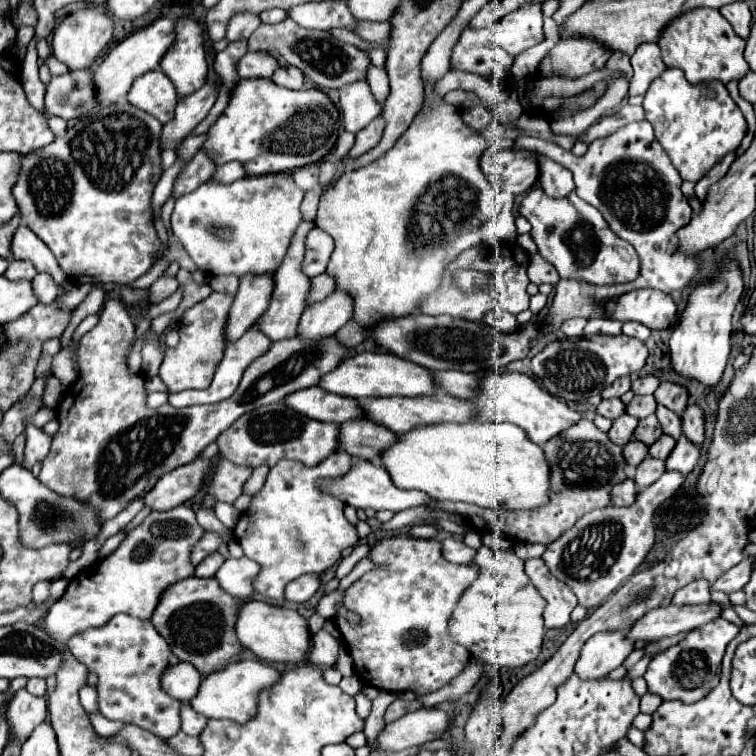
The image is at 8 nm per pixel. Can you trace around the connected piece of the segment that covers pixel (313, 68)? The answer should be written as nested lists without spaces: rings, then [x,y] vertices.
[[[284,19],[276,25],[260,25],[248,41],[248,51],[272,51],[280,53],[288,65],[294,65],[302,69],[302,73],[316,83],[320,89],[340,89],[342,85],[348,85],[352,81],[364,81],[366,71],[370,67],[370,57],[366,51],[356,49],[354,45],[348,45],[344,41],[338,41],[328,31],[312,31],[296,25],[292,19]]]

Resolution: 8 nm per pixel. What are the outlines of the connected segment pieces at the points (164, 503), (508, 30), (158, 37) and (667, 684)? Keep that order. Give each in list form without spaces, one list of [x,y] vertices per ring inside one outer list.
[[[196,459],[188,465],[182,465],[164,477],[154,485],[150,493],[144,495],[144,505],[152,511],[170,511],[184,501],[192,499],[196,491],[200,489],[206,475],[212,471],[212,461]]]
[[[540,3],[524,5],[494,23],[494,41],[512,57],[544,41]]]
[[[160,17],[152,25],[132,33],[122,43],[118,43],[114,49],[110,49],[110,53],[104,57],[104,61],[98,65],[98,69],[94,73],[94,83],[96,83],[100,103],[104,103],[104,105],[116,103],[120,97],[124,97],[128,93],[128,89],[136,77],[158,69],[160,59],[164,57],[164,53],[174,43],[174,37],[176,37],[174,25],[176,25],[176,19]]]
[[[722,617],[690,631],[684,641],[668,647],[666,651],[658,653],[650,661],[650,665],[644,673],[644,679],[648,683],[648,691],[660,695],[664,701],[678,699],[682,703],[694,703],[694,701],[702,699],[718,685],[724,649],[734,637],[738,637],[738,627]]]

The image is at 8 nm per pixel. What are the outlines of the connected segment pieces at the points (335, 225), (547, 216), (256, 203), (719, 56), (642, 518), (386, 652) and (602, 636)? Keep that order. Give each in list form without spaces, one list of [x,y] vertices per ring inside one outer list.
[[[424,83],[424,109],[396,145],[362,169],[344,171],[340,179],[322,193],[314,223],[334,239],[334,251],[326,271],[336,277],[338,289],[354,297],[352,319],[362,327],[368,329],[382,317],[416,313],[420,299],[438,289],[446,265],[482,239],[482,235],[468,233],[476,231],[496,213],[498,189],[490,185],[480,167],[482,151],[486,149],[486,139],[462,121],[458,107],[440,99],[434,85]]]
[[[532,187],[518,211],[532,225],[530,235],[538,245],[538,253],[556,267],[560,277],[586,281],[590,285],[618,285],[638,277],[640,265],[634,247],[612,233],[602,213],[582,201],[574,191],[564,199],[550,199],[540,187]]]
[[[286,173],[242,177],[232,183],[210,179],[176,201],[172,231],[198,269],[208,275],[274,273],[286,255],[294,229],[302,221],[302,199],[304,191]]]
[[[692,9],[684,13],[662,31],[658,45],[666,67],[682,69],[686,79],[696,85],[710,81],[728,85],[730,81],[740,81],[750,71],[744,61],[746,41],[732,31],[732,25],[720,15],[718,9]]]
[[[676,471],[664,473],[656,483],[644,491],[638,491],[638,501],[634,501],[634,505],[608,505],[606,509],[594,509],[586,513],[586,517],[580,517],[574,523],[574,529],[566,531],[546,547],[542,555],[544,563],[548,565],[550,573],[554,573],[554,577],[568,583],[568,587],[578,597],[578,605],[586,609],[598,607],[622,585],[624,579],[628,579],[638,569],[654,545],[654,511],[682,485],[682,481],[684,475]]]
[[[392,537],[382,539],[370,549],[374,569],[364,573],[352,587],[346,589],[344,605],[348,611],[358,615],[358,623],[350,623],[346,617],[336,617],[336,625],[342,633],[342,641],[354,659],[354,673],[382,691],[404,693],[412,691],[418,697],[432,693],[450,683],[468,663],[470,653],[458,645],[448,633],[450,613],[458,597],[478,577],[476,565],[456,565],[444,559],[442,545],[436,539],[414,539],[414,537]]]
[[[630,627],[620,629],[618,633],[596,633],[590,637],[582,647],[574,673],[582,679],[596,679],[620,667],[634,651],[634,641],[630,641],[626,633],[630,633]]]

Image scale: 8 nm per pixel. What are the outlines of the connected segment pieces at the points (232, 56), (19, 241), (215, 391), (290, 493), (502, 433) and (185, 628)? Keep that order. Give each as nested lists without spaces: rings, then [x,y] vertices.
[[[246,41],[230,43],[222,53],[216,55],[216,59],[214,59],[214,71],[222,79],[218,101],[214,103],[214,107],[210,109],[210,113],[206,115],[206,119],[192,133],[206,133],[210,129],[210,125],[218,119],[218,115],[224,113],[224,109],[226,109],[226,105],[230,101],[230,93],[232,93],[232,89],[236,87],[236,83],[240,79],[236,65],[238,65],[238,61],[244,55],[246,55]]]
[[[20,225],[14,241],[12,241],[12,255],[18,259],[28,259],[34,263],[38,273],[48,273],[58,287],[64,287],[64,283],[68,281],[68,277],[62,273],[54,253],[50,253],[50,247],[44,245],[44,241],[30,229],[26,229],[26,225]]]
[[[252,325],[244,337],[240,337],[240,341],[234,341],[234,343],[228,343],[226,345],[226,353],[224,353],[224,359],[220,361],[218,369],[216,369],[216,375],[214,375],[214,381],[208,389],[202,389],[202,391],[182,391],[182,393],[170,393],[168,395],[168,403],[174,405],[174,407],[190,407],[190,405],[200,405],[200,403],[218,403],[226,397],[230,397],[238,383],[240,383],[240,377],[244,373],[244,369],[250,365],[250,361],[258,359],[262,353],[266,353],[266,349],[270,349],[270,341],[266,339],[266,335],[260,333],[258,325]]]
[[[334,451],[314,467],[302,465],[300,461],[278,461],[270,469],[264,487],[252,497],[250,507],[232,529],[244,555],[260,565],[260,573],[254,579],[256,595],[276,601],[284,599],[284,589],[290,581],[306,573],[330,569],[342,559],[344,549],[358,543],[354,525],[344,517],[344,503],[316,487],[318,477],[344,475],[350,465],[352,457],[346,451]]]
[[[442,423],[416,425],[410,433],[398,435],[390,449],[380,453],[380,459],[400,489],[418,489],[438,501],[464,501],[478,507],[494,509],[534,509],[548,501],[548,463],[538,445],[526,439],[526,433],[510,423]]]
[[[186,577],[186,581],[178,581],[178,585],[170,585],[170,589],[162,593],[162,601],[158,601],[158,609],[150,621],[180,661],[192,663],[202,675],[208,675],[222,669],[242,651],[234,633],[236,613],[238,601],[220,589],[216,579]]]

